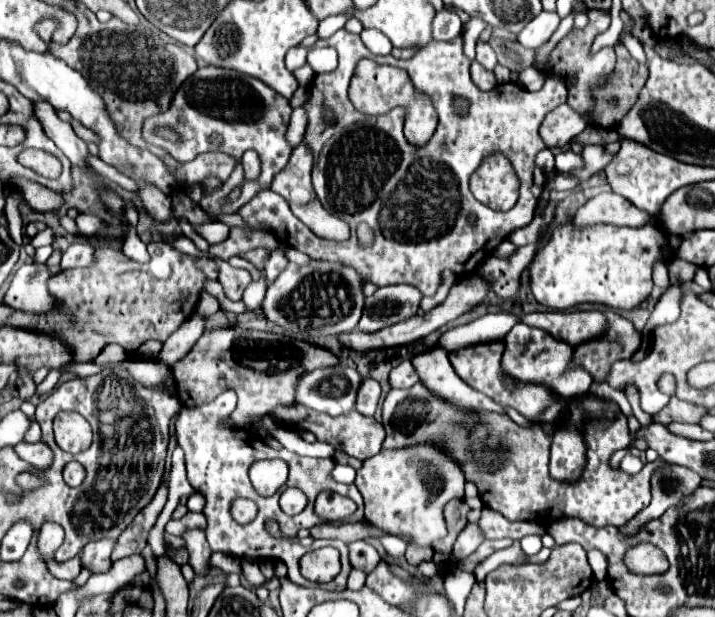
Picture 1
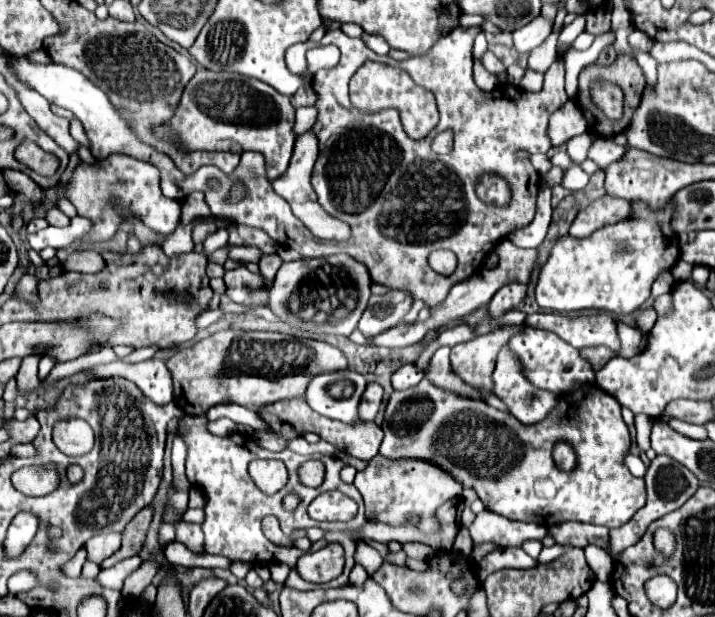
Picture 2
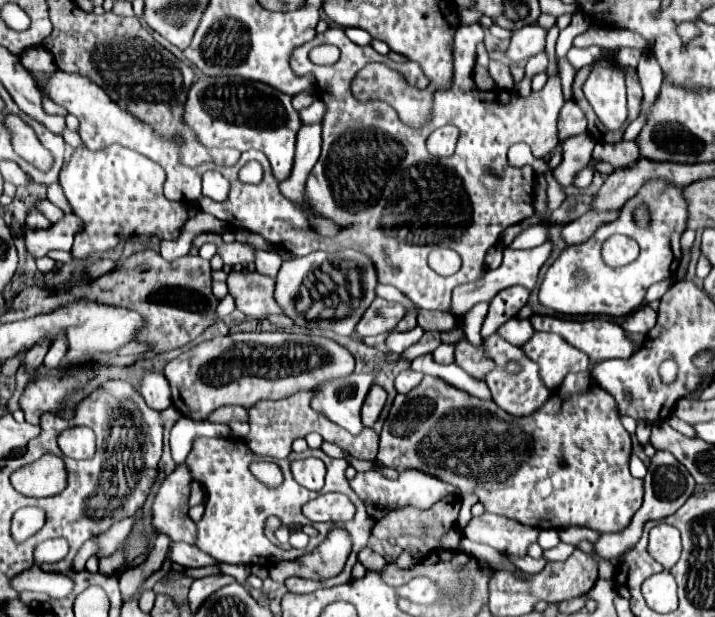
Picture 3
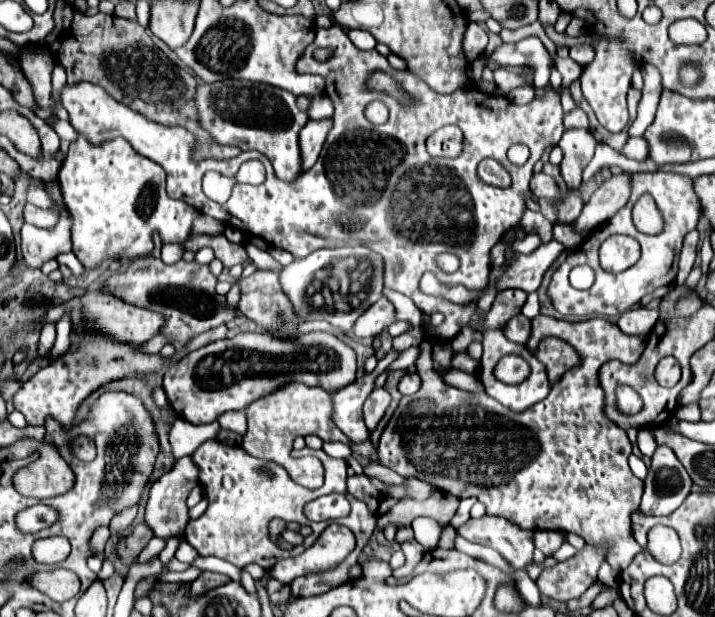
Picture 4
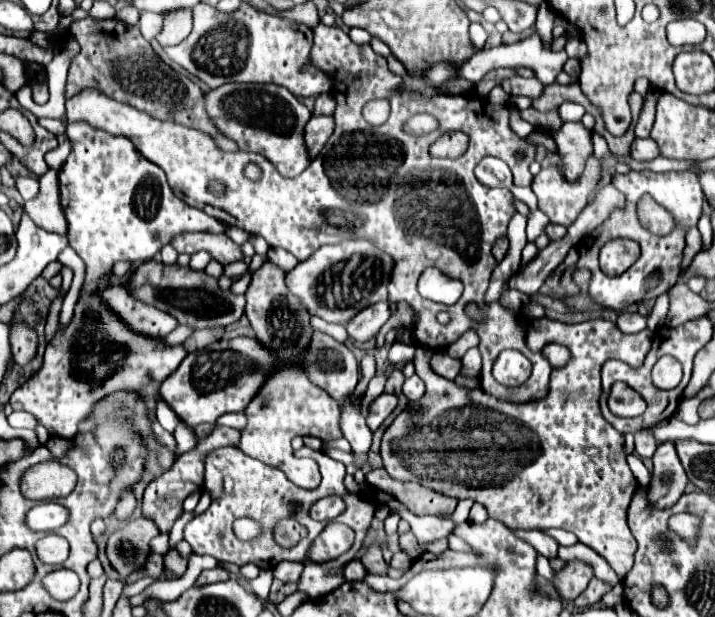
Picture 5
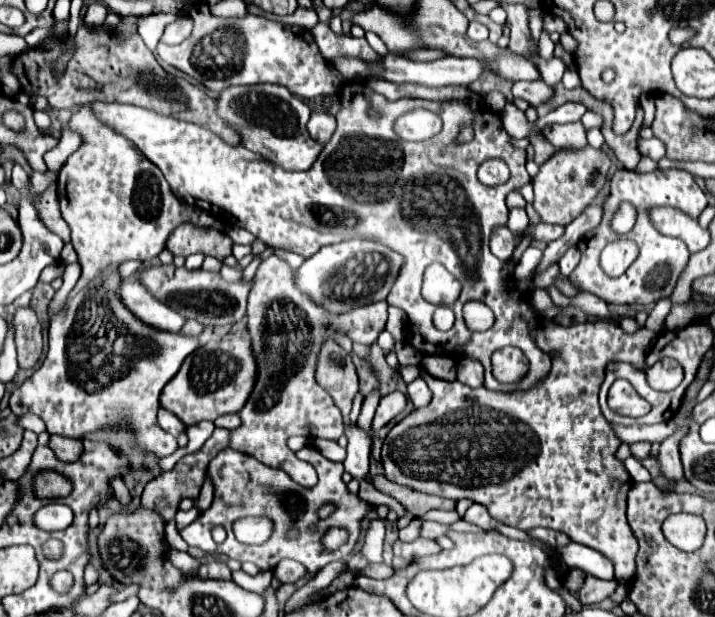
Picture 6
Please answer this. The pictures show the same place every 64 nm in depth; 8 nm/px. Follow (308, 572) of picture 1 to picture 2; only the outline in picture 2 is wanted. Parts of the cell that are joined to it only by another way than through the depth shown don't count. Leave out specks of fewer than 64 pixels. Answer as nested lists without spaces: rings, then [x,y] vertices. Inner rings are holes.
[[[328,544],[318,552],[306,552],[298,560],[298,574],[314,584],[324,584],[340,576],[344,566],[344,550],[340,544]]]

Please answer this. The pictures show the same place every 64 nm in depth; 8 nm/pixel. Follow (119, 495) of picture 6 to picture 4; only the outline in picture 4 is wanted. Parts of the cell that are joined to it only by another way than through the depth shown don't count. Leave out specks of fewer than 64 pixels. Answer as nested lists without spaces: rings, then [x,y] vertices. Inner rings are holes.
[[[136,506],[126,508],[126,510],[120,512],[118,516],[114,516],[114,520],[110,522],[110,532],[116,534],[116,532],[122,532],[122,530],[130,528],[132,522],[134,522],[134,518],[136,518]]]

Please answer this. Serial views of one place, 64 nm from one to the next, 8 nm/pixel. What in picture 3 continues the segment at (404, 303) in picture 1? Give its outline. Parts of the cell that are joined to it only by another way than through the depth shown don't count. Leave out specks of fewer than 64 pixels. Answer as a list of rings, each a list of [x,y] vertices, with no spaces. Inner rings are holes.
[[[376,298],[370,308],[364,312],[356,326],[356,334],[366,338],[366,336],[376,336],[382,332],[390,332],[406,314],[406,308],[396,302],[388,302],[384,298]]]

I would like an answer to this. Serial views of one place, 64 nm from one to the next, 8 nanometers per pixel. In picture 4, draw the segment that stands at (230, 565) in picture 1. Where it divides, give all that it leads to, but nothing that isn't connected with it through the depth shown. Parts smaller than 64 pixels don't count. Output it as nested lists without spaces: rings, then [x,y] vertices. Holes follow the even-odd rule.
[[[182,540],[180,546],[178,546],[178,550],[176,550],[176,554],[174,554],[174,558],[180,560],[180,562],[186,562],[186,564],[192,564],[194,560],[200,558],[200,554],[186,540]]]

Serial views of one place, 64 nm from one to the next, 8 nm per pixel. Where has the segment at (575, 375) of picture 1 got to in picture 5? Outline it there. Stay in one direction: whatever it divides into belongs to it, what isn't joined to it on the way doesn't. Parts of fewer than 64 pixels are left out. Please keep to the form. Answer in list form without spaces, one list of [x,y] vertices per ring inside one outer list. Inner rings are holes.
[[[546,344],[542,348],[542,356],[550,362],[552,368],[564,368],[564,364],[568,364],[568,348],[560,344]]]

